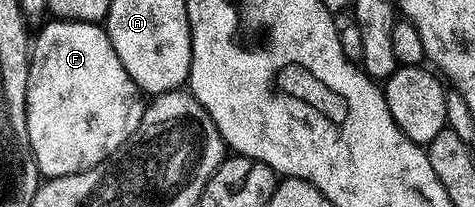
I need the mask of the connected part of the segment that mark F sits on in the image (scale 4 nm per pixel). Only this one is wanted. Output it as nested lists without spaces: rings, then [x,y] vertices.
[[[49,19],[32,42],[29,67],[25,118],[29,146],[33,149],[33,159],[42,178],[66,177],[95,168],[114,156],[135,127],[139,127],[146,107],[143,94],[131,75],[127,75],[127,67],[119,63],[119,55],[115,55],[115,47],[111,47],[109,34],[100,24]]]

